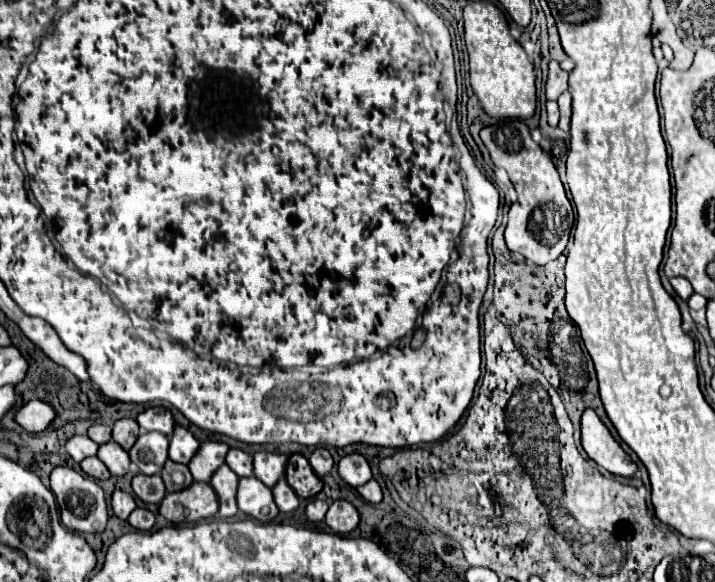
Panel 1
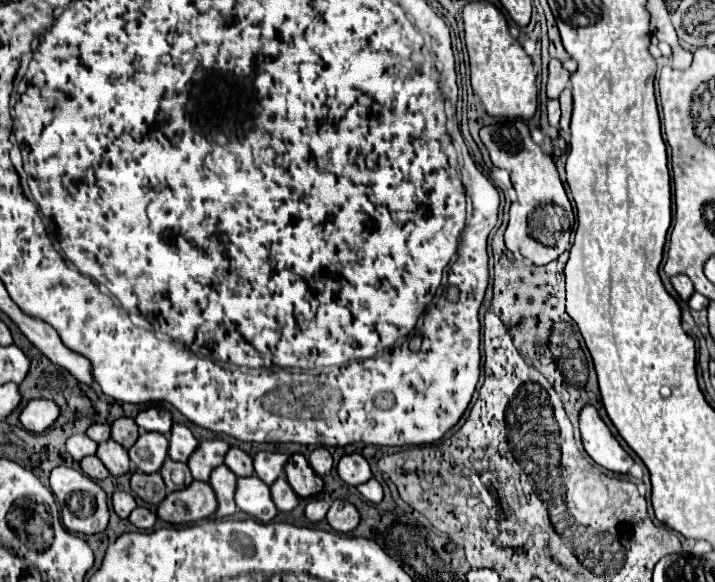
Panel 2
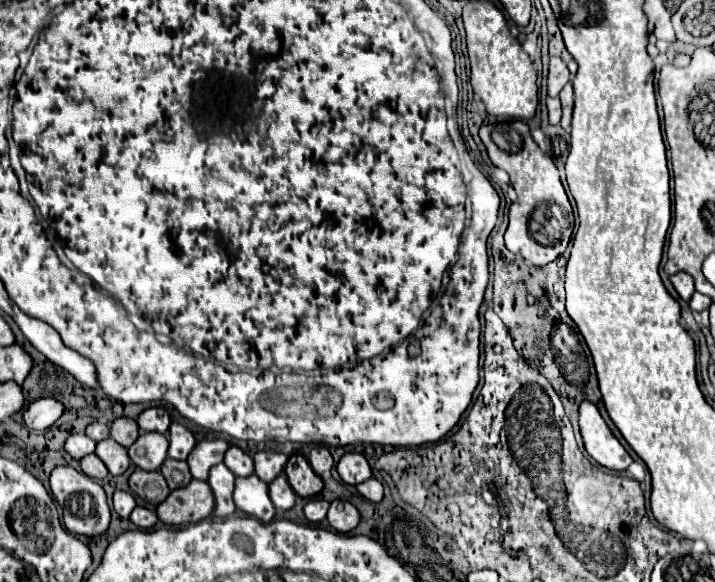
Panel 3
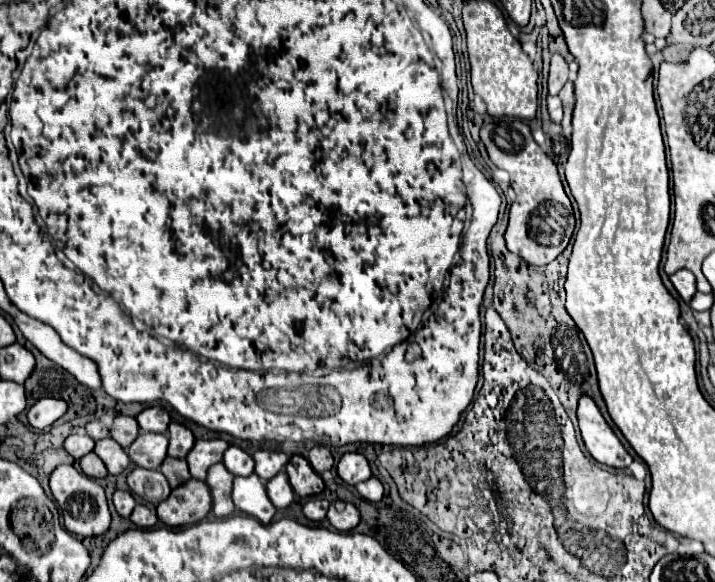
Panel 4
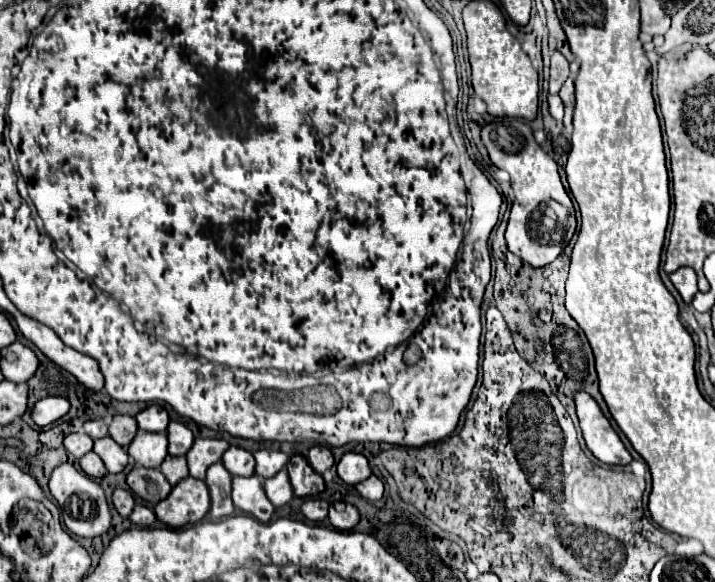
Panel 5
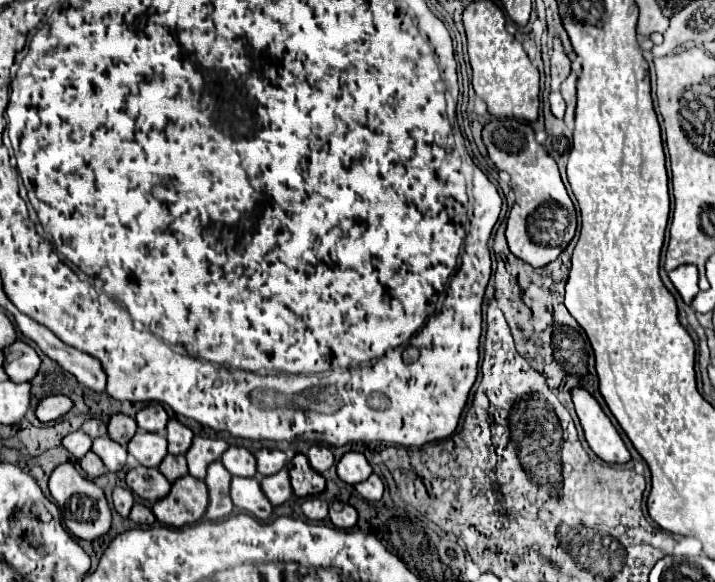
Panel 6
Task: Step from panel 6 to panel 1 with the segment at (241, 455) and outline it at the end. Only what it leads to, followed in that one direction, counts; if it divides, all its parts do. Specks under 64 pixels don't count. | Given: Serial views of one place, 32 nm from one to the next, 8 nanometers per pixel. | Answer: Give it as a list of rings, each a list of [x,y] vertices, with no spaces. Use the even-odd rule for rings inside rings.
[[[230,448],[226,454],[226,464],[238,474],[238,476],[252,476],[252,456],[238,448]]]

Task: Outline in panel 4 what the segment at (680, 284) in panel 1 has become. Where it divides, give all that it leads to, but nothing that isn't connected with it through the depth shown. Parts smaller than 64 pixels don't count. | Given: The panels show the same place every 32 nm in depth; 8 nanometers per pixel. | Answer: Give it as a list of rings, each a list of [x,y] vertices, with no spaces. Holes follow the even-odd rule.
[[[682,268],[682,270],[674,272],[674,274],[670,276],[670,280],[672,280],[674,288],[678,290],[678,294],[682,296],[682,300],[684,300],[684,302],[690,302],[692,296],[696,294],[696,276],[694,276],[690,270]]]

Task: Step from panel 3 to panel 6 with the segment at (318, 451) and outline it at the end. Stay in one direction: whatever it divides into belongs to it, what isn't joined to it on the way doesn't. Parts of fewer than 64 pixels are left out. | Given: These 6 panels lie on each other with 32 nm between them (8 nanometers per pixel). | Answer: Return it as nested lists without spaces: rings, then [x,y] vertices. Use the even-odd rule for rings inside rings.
[[[312,446],[308,450],[308,460],[310,460],[310,466],[320,474],[334,464],[334,456],[328,446]]]

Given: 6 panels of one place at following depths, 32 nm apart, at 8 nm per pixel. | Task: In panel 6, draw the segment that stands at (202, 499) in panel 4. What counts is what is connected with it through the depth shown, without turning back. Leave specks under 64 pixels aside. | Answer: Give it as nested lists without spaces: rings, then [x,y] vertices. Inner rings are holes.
[[[190,474],[176,480],[170,492],[152,506],[154,516],[166,526],[184,526],[200,520],[208,506],[206,484]]]

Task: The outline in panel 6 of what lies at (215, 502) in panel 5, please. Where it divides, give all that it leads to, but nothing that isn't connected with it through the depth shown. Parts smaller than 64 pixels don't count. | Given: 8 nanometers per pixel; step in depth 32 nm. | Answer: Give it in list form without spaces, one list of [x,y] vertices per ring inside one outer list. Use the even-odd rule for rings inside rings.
[[[220,460],[208,466],[208,474],[204,480],[208,486],[208,494],[210,494],[210,502],[204,514],[206,520],[218,520],[232,512],[234,506],[230,500],[230,478],[232,478],[230,472],[222,466]]]

